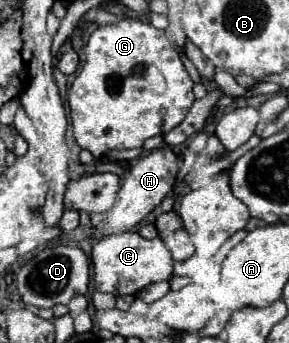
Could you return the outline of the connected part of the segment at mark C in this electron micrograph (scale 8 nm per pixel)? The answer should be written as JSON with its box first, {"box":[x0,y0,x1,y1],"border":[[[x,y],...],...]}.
{"box":[92,231,172,297],"border":[[[136,231],[110,235],[100,239],[92,247],[92,263],[94,263],[94,289],[102,293],[110,293],[114,297],[134,295],[142,287],[156,281],[172,279],[172,257],[164,247],[162,239],[144,239]]]}

